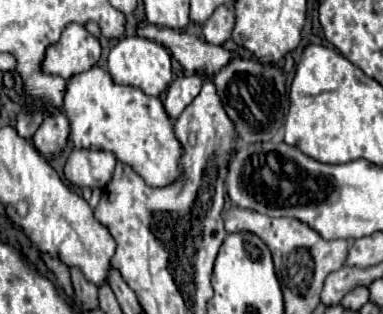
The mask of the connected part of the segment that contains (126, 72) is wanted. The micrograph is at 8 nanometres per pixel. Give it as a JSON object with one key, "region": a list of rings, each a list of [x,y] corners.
{"region":[[[131,36],[131,38],[119,40],[113,46],[113,50],[109,52],[109,60],[107,62],[109,62],[109,72],[111,72],[111,76],[113,76],[115,82],[129,84],[129,86],[137,86],[137,88],[141,88],[149,96],[163,94],[167,90],[169,82],[173,80],[169,52],[161,44],[151,42],[147,38]]]}

